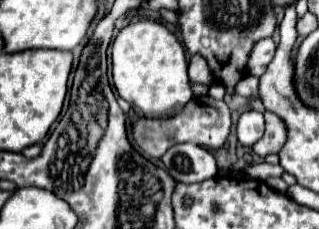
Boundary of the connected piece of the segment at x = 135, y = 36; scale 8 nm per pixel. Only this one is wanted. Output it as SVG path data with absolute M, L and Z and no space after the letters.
M141 20L125 26L112 42L111 57L117 94L145 118L173 116L193 98L185 48L163 24Z

